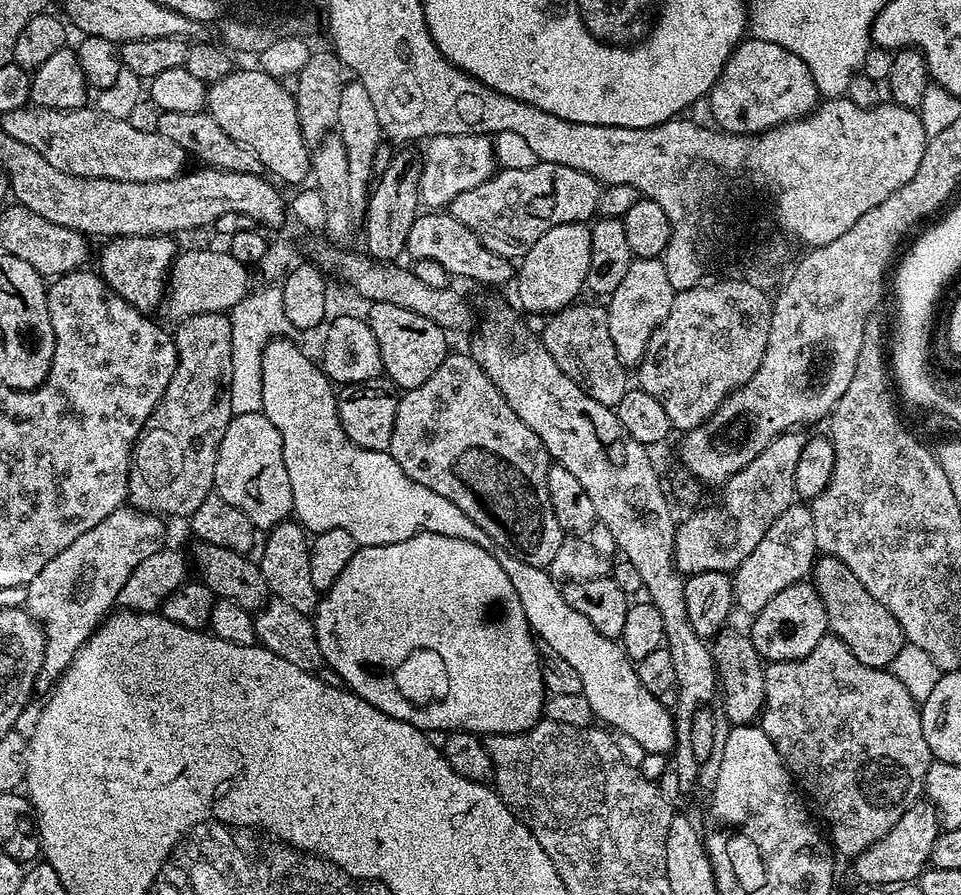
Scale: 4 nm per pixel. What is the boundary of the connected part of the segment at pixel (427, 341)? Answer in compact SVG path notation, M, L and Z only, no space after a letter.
M372 304L369 309L366 319L370 330L374 330L374 338L378 338L383 375L400 390L422 386L422 382L426 382L426 378L430 378L430 374L434 374L434 370L438 370L450 355L445 329L430 318L422 318L422 314L414 314L414 310L406 310L402 306Z

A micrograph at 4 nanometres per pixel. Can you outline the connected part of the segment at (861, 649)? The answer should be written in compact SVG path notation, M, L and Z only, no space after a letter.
M817 555L810 582L818 590L822 606L826 606L829 633L846 642L850 654L854 654L862 666L891 666L906 643L902 626L898 618L894 618L894 614L890 614L890 610L886 610L886 606L882 606L882 602L878 602L878 598L874 598L858 578L854 578L854 574L850 574L850 566L833 556Z

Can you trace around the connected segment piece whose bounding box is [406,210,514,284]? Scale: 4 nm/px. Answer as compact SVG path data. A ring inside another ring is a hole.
M424 210L419 213L410 226L410 234L406 237L406 252L412 260L434 258L453 276L464 280L478 280L482 284L504 284L513 279L514 264L502 254L494 254L482 244L478 234L467 226L462 226L458 218L454 218L447 210Z

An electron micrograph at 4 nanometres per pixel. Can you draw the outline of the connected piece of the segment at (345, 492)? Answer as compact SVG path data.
M288 338L272 339L262 354L262 408L264 416L270 418L278 434L282 434L282 458L286 458L286 474L290 474L290 490L294 494L292 510L300 527L312 534L341 528L346 530L346 534L350 534L350 538L354 538L358 546L386 546L394 542L406 542L406 538L429 532L448 538L462 538L466 542L474 542L490 549L492 556L498 558L502 570L506 570L506 578L510 578L514 585L518 602L522 602L522 611L526 613L526 622L538 637L539 643L549 644L555 655L570 662L570 666L578 670L578 678L582 678L582 693L587 702L590 702L590 710L595 719L613 733L621 732L622 735L629 736L644 752L671 753L676 747L676 722L673 713L669 705L658 702L658 698L654 698L654 694L650 694L650 690L642 686L635 663L628 659L619 643L606 638L606 634L598 634L594 622L590 622L590 618L585 618L583 614L578 614L578 610L574 610L574 606L566 602L563 587L547 568L530 566L502 546L493 544L490 534L486 534L486 530L482 530L482 526L478 526L474 518L469 518L463 510L458 510L458 506L454 506L450 498L442 498L442 494L422 486L422 482L414 482L414 478L405 474L402 466L394 462L389 452L366 450L350 442L338 418L337 389L317 361L315 364L294 341L286 339Z

